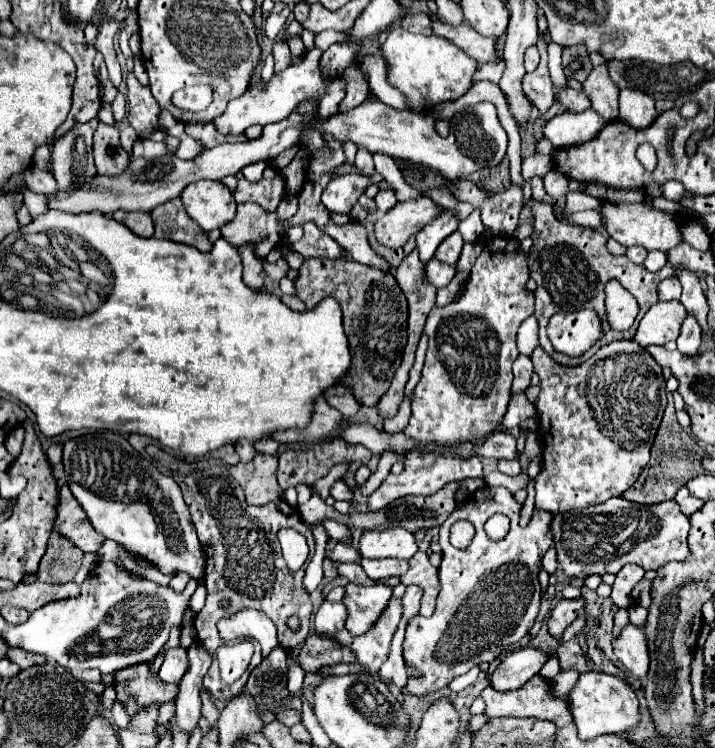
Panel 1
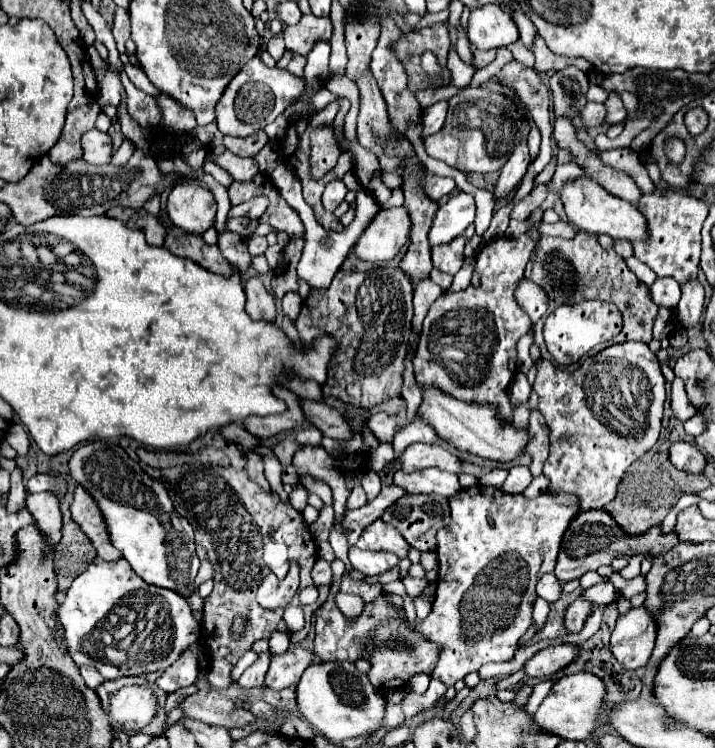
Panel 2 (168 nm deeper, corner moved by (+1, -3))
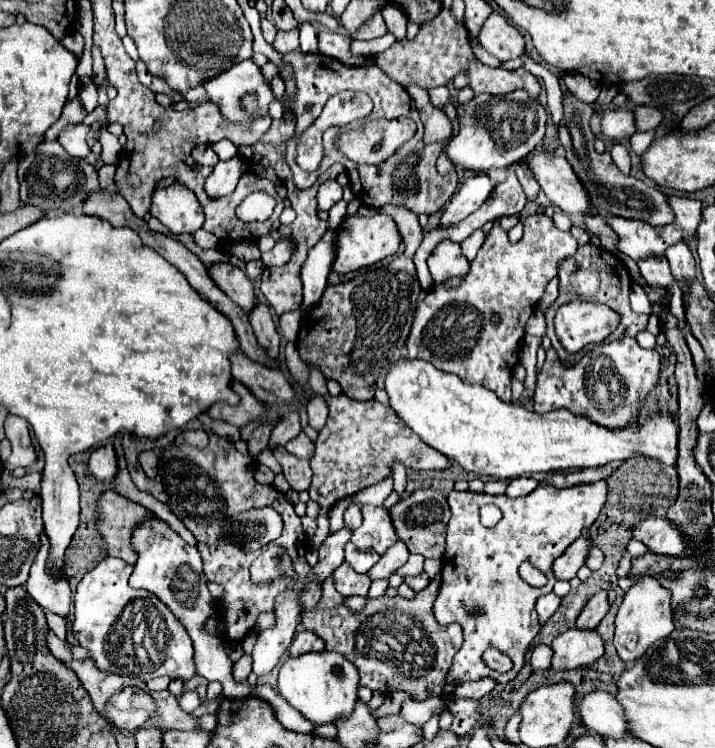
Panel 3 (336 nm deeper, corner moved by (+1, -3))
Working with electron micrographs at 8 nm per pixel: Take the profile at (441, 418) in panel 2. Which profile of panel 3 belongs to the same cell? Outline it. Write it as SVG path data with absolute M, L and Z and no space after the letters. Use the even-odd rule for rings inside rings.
M417 359L395 363L385 377L385 389L393 411L413 433L447 459L459 463L465 471L479 475L513 479L567 467L597 467L623 461L633 453L649 455L665 465L675 465L679 455L679 431L669 415L653 417L621 431L609 431L597 427L591 419L563 409L539 415L521 405L501 403L493 391L463 383L457 375L439 371L431 363Z

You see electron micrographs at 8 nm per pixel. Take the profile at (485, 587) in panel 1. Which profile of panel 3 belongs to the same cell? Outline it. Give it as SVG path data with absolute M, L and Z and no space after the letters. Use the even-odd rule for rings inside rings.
M605 481L591 485L573 485L567 489L555 489L539 485L525 497L511 499L507 495L487 495L473 491L451 491L447 495L451 507L451 521L447 525L447 549L441 559L441 587L435 599L433 611L439 625L459 623L463 629L463 645L447 673L447 683L465 683L481 677L493 677L497 683L511 681L525 663L525 653L539 633L541 623L537 619L537 597L553 591L553 561L581 535L583 527L589 527L607 497ZM485 503L495 503L503 517L495 527L483 527L479 521L479 509ZM529 561L545 577L545 587L533 587L519 575L519 565ZM487 647L495 647L513 661L511 671L495 671L481 659Z

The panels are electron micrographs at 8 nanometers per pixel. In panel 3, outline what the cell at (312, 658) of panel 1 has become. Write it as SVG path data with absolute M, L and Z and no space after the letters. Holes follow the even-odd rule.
M333 575L323 585L323 597L317 607L301 615L301 625L325 641L327 651L345 655L357 663L361 685L381 691L405 691L415 699L427 699L427 691L439 695L445 687L445 671L449 671L453 655L463 645L459 625L439 625L433 617L433 601L439 593L439 577L427 585L415 599L379 597L369 599L361 613L349 613L341 593L333 585Z

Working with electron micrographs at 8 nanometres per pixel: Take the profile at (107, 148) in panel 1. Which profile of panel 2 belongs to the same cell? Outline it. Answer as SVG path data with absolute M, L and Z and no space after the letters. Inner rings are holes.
M97 129L87 131L81 135L81 147L83 147L83 159L93 165L105 165L111 161L111 139L107 133L101 133Z

